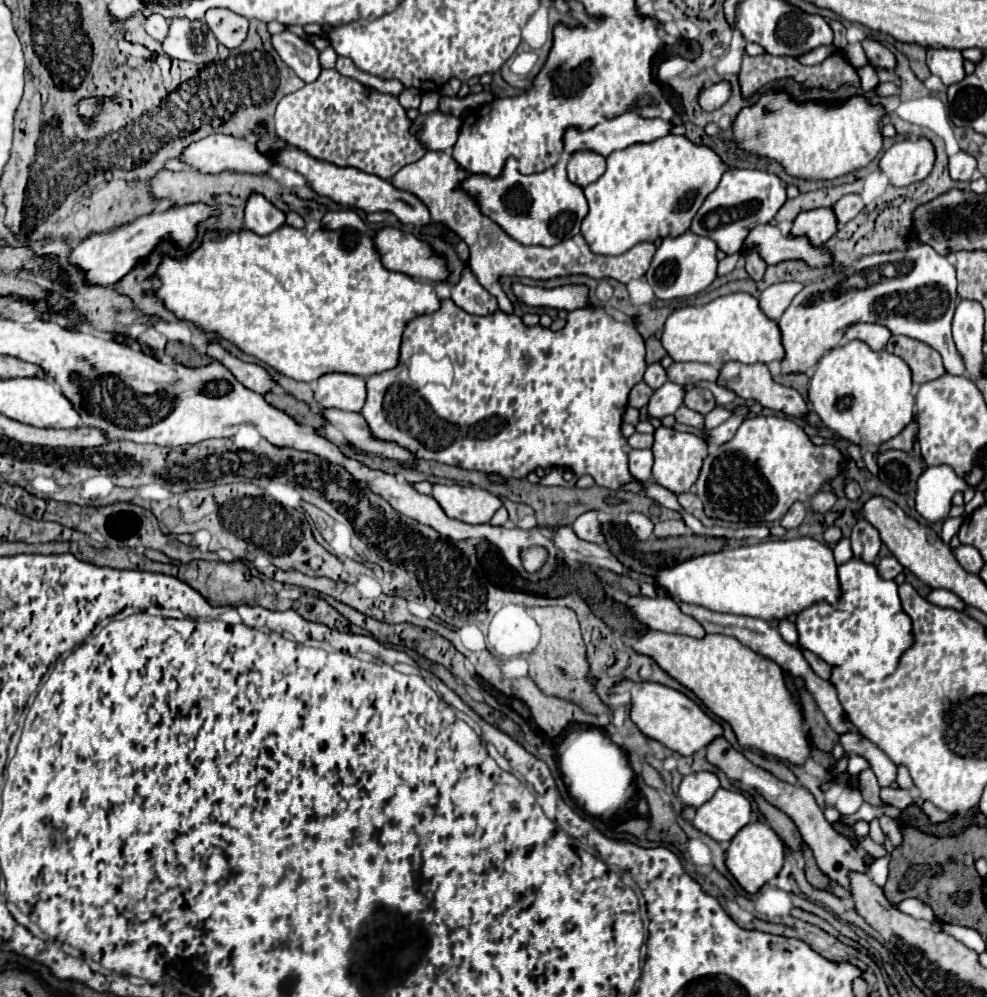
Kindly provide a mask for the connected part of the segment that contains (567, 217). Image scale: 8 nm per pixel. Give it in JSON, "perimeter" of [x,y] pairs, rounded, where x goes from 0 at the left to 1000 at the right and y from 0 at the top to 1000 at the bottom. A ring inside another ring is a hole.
{"perimeter":[[[520,162],[516,171],[504,181],[477,175],[469,189],[483,199],[491,217],[504,223],[520,241],[534,247],[562,247],[587,235],[589,223],[597,213],[591,191],[583,185],[576,185],[570,164],[554,169],[546,175],[528,177],[524,173],[524,164]]]}

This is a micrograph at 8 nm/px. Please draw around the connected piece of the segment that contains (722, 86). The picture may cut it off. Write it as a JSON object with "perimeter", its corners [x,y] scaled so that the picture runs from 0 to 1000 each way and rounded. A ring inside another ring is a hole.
{"perimeter":[[[737,82],[720,84],[720,86],[714,86],[712,92],[708,94],[708,104],[712,110],[724,110],[737,102],[739,94],[741,94],[741,88]]]}

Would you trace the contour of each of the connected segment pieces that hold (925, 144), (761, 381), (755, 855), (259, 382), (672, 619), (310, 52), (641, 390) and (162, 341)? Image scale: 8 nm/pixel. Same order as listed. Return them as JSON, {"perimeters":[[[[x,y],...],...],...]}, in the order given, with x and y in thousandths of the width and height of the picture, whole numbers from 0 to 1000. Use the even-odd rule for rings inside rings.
{"perimeters":[[[[939,138],[913,140],[893,158],[891,169],[905,187],[921,187],[937,181],[947,164],[947,148]]],[[[739,363],[739,365],[735,365],[730,369],[730,381],[726,381],[726,385],[743,391],[751,399],[763,399],[773,409],[779,409],[779,411],[785,411],[785,413],[793,413],[795,417],[801,417],[801,419],[814,419],[814,417],[818,417],[822,413],[818,409],[818,403],[812,399],[812,395],[807,391],[783,383],[783,379],[781,379],[781,375],[779,375],[775,365],[755,367],[755,365]]],[[[761,824],[755,830],[751,830],[751,835],[747,835],[747,839],[741,843],[735,867],[749,885],[749,889],[755,895],[765,897],[773,887],[777,887],[789,877],[789,873],[793,871],[793,861],[795,861],[795,849],[791,841],[783,835],[783,830],[779,830],[779,826],[775,824]]],[[[214,343],[214,345],[210,347],[210,355],[212,355],[214,359],[222,361],[224,365],[228,365],[228,367],[236,373],[236,377],[238,377],[248,389],[252,389],[252,391],[256,391],[256,393],[260,393],[260,395],[264,395],[264,397],[268,397],[271,393],[275,393],[275,391],[281,387],[281,383],[273,377],[273,373],[271,373],[266,367],[262,367],[262,365],[250,365],[250,363],[238,359],[238,357],[234,357],[232,353],[228,353],[228,351],[224,349],[222,343]]],[[[635,600],[633,606],[639,614],[660,632],[676,634],[676,636],[694,636],[700,640],[714,640],[714,630],[700,618],[692,616],[684,602],[680,600]]],[[[285,32],[275,36],[275,44],[285,56],[285,60],[299,70],[299,74],[307,82],[319,82],[325,74],[325,66],[321,60],[319,46],[311,44],[305,36],[299,36],[297,32]]],[[[653,383],[645,385],[645,387],[641,389],[641,393],[637,395],[637,407],[639,407],[639,409],[651,409],[651,407],[658,403],[660,395],[662,395],[662,391],[660,391]]],[[[151,329],[149,333],[145,333],[145,335],[139,339],[139,343],[141,343],[141,345],[149,345],[149,347],[155,349],[157,353],[165,353],[165,351],[167,351],[167,345],[169,345],[169,339],[167,339],[163,333],[159,333],[157,329]]]]}

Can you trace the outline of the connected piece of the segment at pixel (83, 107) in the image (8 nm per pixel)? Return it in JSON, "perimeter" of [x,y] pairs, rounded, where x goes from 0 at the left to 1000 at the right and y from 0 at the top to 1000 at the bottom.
{"perimeter":[[[90,96],[90,98],[80,100],[78,102],[78,116],[82,120],[86,120],[88,126],[94,126],[94,116],[96,116],[98,110],[102,110],[102,106],[104,106],[106,100],[108,100],[106,96]]]}

